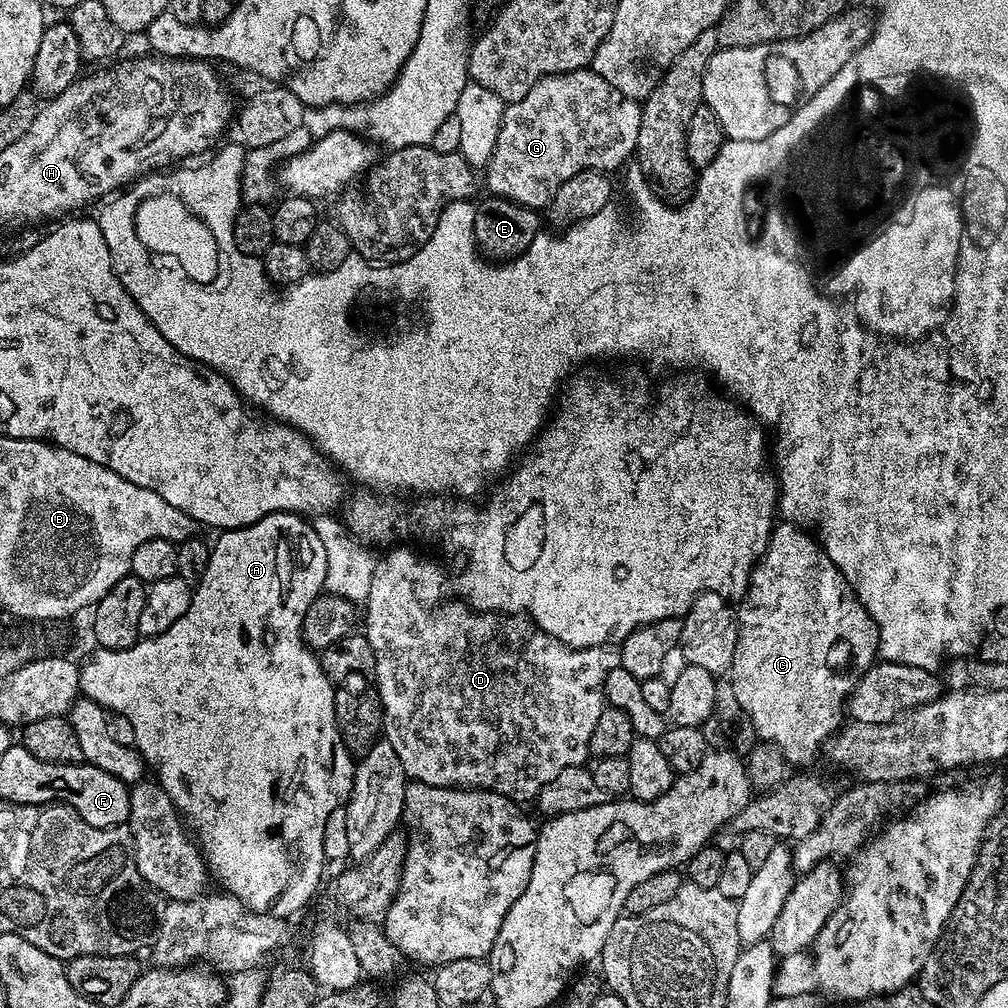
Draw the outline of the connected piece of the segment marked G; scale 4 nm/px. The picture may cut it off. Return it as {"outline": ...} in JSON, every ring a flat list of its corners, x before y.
{"outline":[[579,68,573,72,563,72,553,76,543,76,526,94,526,98,513,100,505,107,504,117,497,134,497,144,486,165,488,172,488,192,501,196,504,200,513,200,527,208,543,209,551,205,554,194,562,182,570,182,574,174,591,168,613,170,623,160,633,159,638,142,641,105,635,100,618,94,606,78,588,68]]}

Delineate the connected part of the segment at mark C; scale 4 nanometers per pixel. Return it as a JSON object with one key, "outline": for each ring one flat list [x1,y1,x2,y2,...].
{"outline":[[791,522,777,523,772,529,772,536,768,539,768,548,760,557,756,567,752,569,748,590,738,604,736,649,734,650,734,662,730,673,734,698,738,698,738,706,742,706,742,710,746,710,757,737,765,744,776,745,776,749,792,766,808,764,819,752,821,755,822,749,845,723,848,695,852,693,854,686,862,678,862,674,866,674,866,670,872,667,877,659,879,646,876,623,870,618,870,614,864,609,862,602,858,602,858,598,852,587,846,582,846,578,842,578,838,566,834,566,834,562,830,562,830,558,820,547,819,539,811,531]]}

